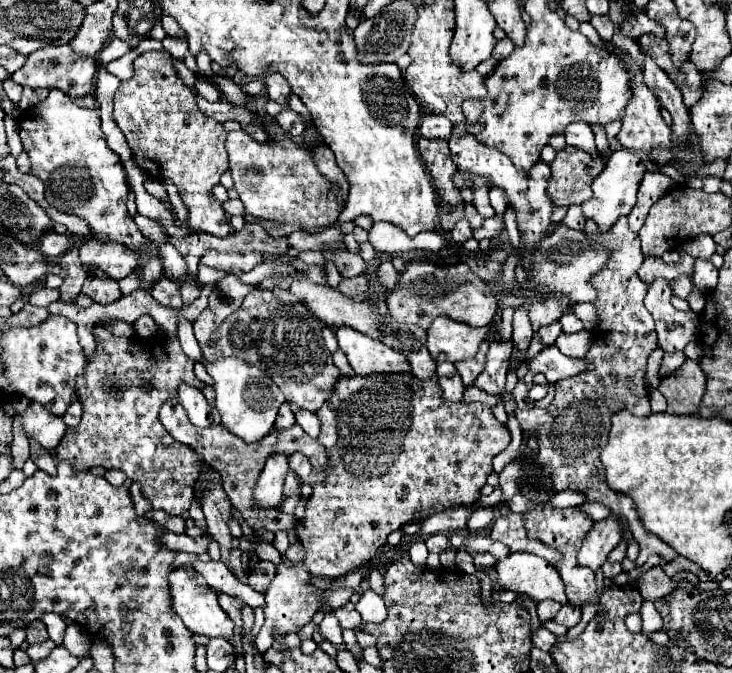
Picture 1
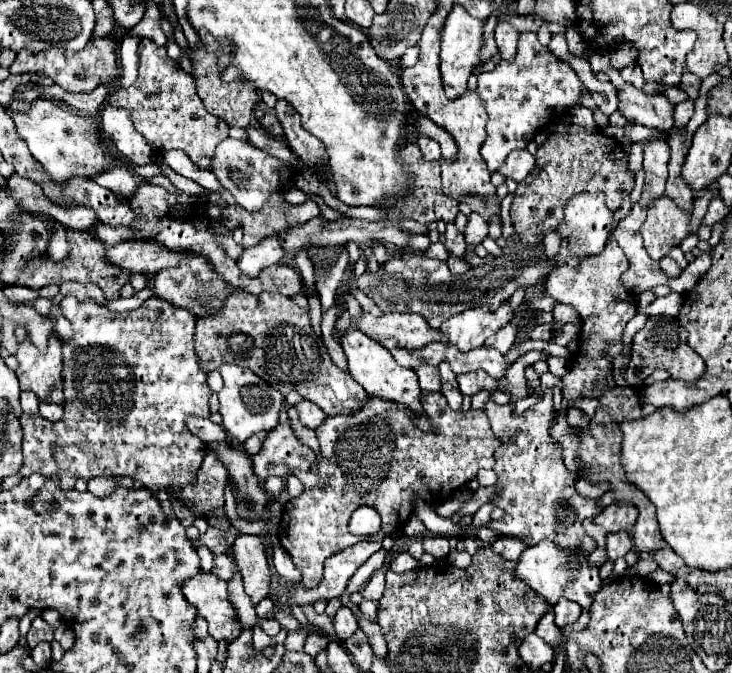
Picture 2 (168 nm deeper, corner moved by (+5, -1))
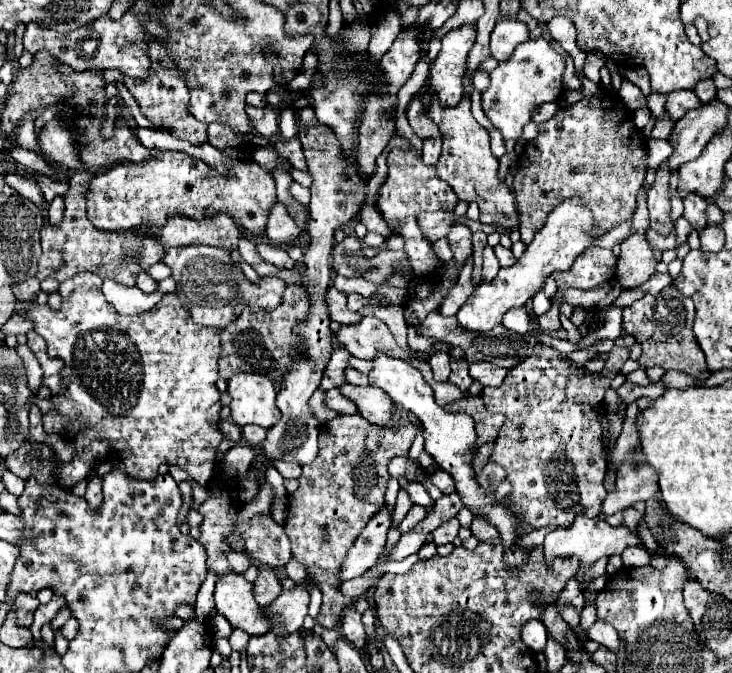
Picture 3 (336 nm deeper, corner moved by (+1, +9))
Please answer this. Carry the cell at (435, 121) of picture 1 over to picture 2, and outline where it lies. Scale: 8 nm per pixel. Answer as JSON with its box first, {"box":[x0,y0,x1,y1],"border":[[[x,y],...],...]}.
{"box":[418,136,442,160],"border":[[[420,136],[420,138],[418,138],[418,146],[420,146],[424,158],[428,158],[428,160],[438,160],[438,158],[442,158],[442,156],[440,156],[440,144],[438,144],[436,140],[432,140],[432,138],[428,138],[428,136]]]}

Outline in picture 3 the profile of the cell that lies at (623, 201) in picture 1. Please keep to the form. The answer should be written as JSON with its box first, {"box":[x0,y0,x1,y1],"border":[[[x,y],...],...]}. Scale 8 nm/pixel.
{"box":[456,200,598,332],"border":[[[566,200],[564,204],[560,204],[560,208],[556,208],[552,214],[548,214],[546,226],[528,244],[520,262],[516,262],[508,268],[500,268],[494,282],[490,282],[490,284],[482,282],[472,292],[472,298],[466,300],[466,304],[456,314],[460,326],[466,330],[474,330],[474,332],[492,330],[496,324],[502,322],[502,316],[504,316],[504,312],[508,312],[508,308],[524,306],[540,290],[544,280],[554,270],[566,270],[568,266],[572,266],[572,260],[598,240],[598,236],[586,234],[590,230],[592,230],[592,214],[588,212],[588,208],[584,208],[582,204],[576,204],[572,200]]]}

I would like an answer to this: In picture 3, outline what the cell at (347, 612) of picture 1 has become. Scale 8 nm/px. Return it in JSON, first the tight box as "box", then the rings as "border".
{"box":[342,606,366,650],"border":[[[348,606],[344,610],[344,616],[342,616],[342,632],[344,632],[344,638],[356,650],[362,650],[366,646],[366,632],[364,632],[362,618],[360,618],[360,614],[352,606]]]}

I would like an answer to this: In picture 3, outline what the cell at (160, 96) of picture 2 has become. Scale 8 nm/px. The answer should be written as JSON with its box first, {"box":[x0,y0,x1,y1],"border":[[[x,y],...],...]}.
{"box":[126,44,208,144],"border":[[[152,44],[152,72],[150,72],[150,78],[146,82],[136,82],[136,80],[126,78],[126,88],[130,90],[130,94],[140,104],[142,114],[148,120],[152,120],[154,124],[170,128],[170,134],[174,134],[182,140],[188,140],[190,144],[208,142],[206,126],[200,124],[188,112],[188,96],[190,94],[188,94],[188,88],[184,84],[184,78],[180,76],[180,72],[176,72],[176,68],[168,68],[168,54],[166,54],[166,48],[162,44]]]}

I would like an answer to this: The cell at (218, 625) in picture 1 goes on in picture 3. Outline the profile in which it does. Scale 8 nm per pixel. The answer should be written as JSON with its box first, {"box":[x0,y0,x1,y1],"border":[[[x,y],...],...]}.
{"box":[216,572,270,636],"border":[[[232,572],[232,576],[216,582],[216,610],[232,624],[232,628],[240,628],[250,636],[266,634],[270,630],[270,620],[256,604],[252,590],[252,582],[248,582],[242,574]]]}

